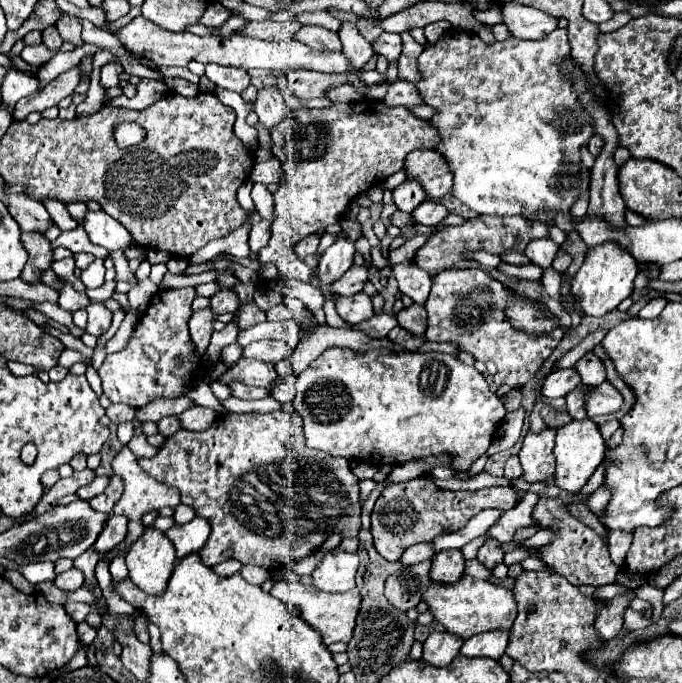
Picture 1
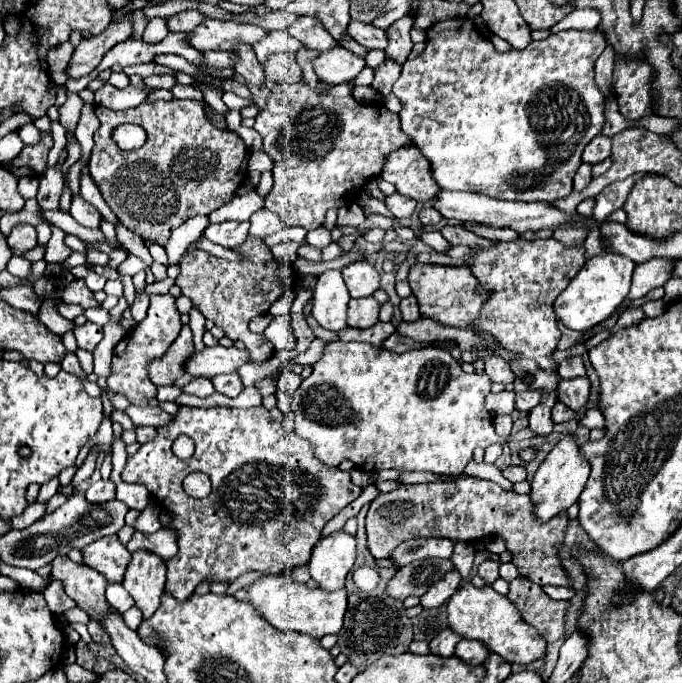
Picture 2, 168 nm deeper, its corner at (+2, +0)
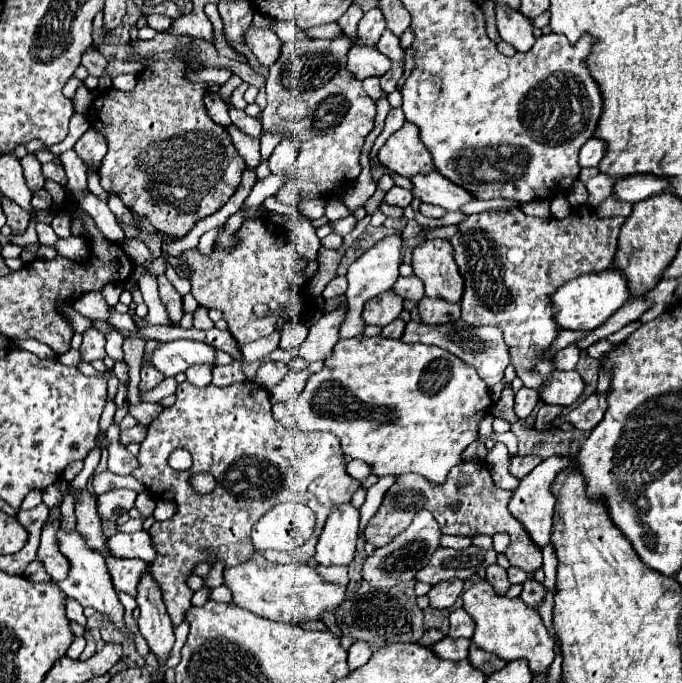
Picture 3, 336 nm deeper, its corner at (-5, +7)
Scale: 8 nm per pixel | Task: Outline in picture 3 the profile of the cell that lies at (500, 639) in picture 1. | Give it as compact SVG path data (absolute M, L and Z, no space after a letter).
M444 637L442 641L438 641L432 651L442 657L442 659L450 659L450 661L462 661L468 659L468 647L470 647L470 639L450 639Z

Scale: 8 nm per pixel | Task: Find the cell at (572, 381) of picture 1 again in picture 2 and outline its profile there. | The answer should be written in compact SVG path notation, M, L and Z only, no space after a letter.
M527 390L527 392L519 392L515 396L515 410L519 412L529 412L535 404L541 402L541 392L533 392L533 390Z

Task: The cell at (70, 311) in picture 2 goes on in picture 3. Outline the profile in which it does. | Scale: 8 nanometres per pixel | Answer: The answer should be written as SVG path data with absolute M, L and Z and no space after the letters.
M86 293L78 299L78 313L88 319L108 319L108 303L100 293Z

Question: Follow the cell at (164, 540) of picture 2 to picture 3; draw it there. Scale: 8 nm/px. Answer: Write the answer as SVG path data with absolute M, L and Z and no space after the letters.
M136 531L136 533L116 533L108 539L108 549L116 557L136 557L146 563L152 563L156 559L156 545L152 543L152 535L148 531Z

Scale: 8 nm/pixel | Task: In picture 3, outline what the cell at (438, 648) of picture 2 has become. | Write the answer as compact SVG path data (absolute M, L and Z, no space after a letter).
M464 609L452 611L450 613L450 631L448 631L448 637L450 639L458 639L458 637L472 639L472 633L474 633L472 617Z

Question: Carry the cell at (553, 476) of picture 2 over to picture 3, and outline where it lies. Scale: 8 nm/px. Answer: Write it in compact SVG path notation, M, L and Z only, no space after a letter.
M554 455L554 457L548 457L544 459L528 477L524 477L518 485L518 489L514 491L512 499L510 499L510 513L526 527L526 531L530 533L530 537L536 541L536 545L544 547L550 537L552 537L552 527L554 527L554 505L556 505L556 495L552 493L552 485L558 477L560 471L564 471L572 461L568 457L562 457L562 455Z

